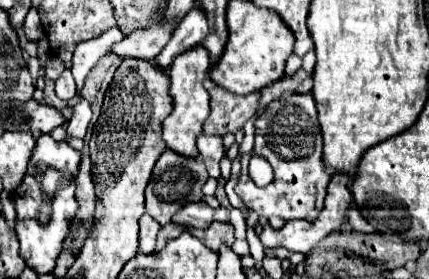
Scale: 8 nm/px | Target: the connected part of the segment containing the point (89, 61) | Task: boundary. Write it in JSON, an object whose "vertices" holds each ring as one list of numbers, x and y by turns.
{"vertices":[[113,27,105,35,77,45,75,55,73,55,73,77,77,81,79,91,83,89,83,81,87,73,105,57,105,51,109,51,109,47,121,39,123,39,123,33,117,27]]}

